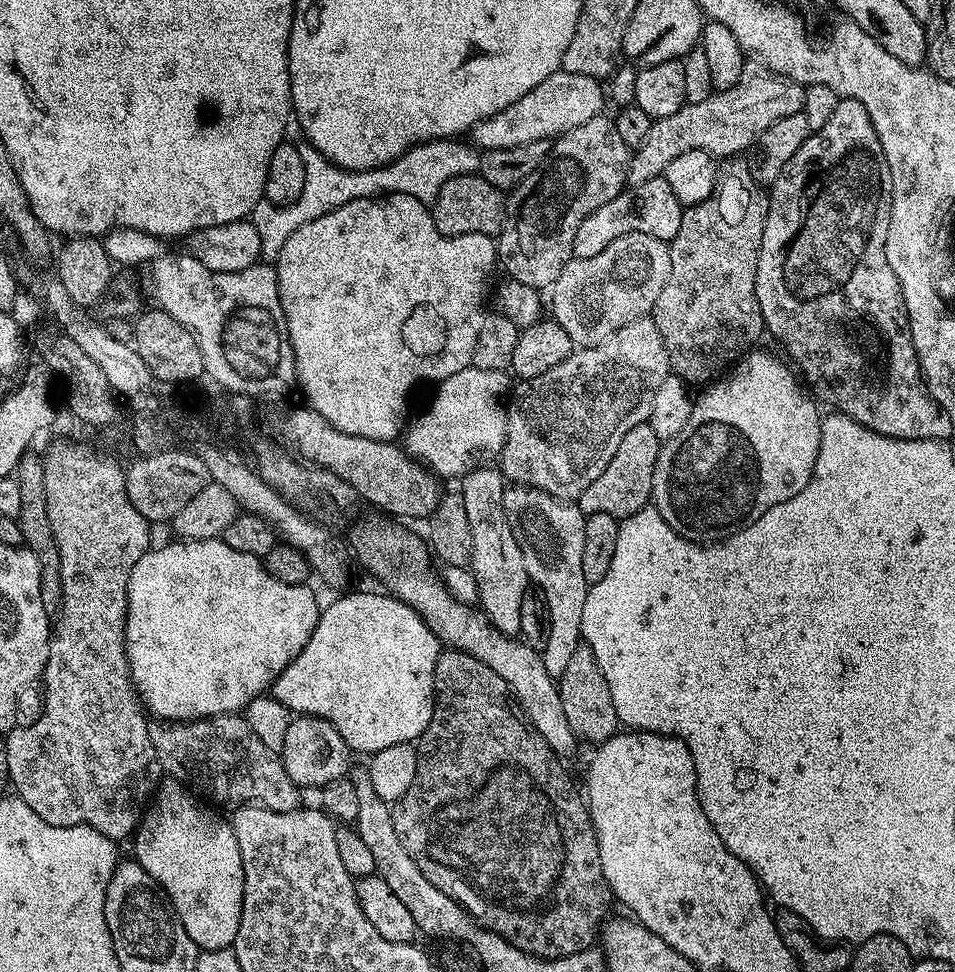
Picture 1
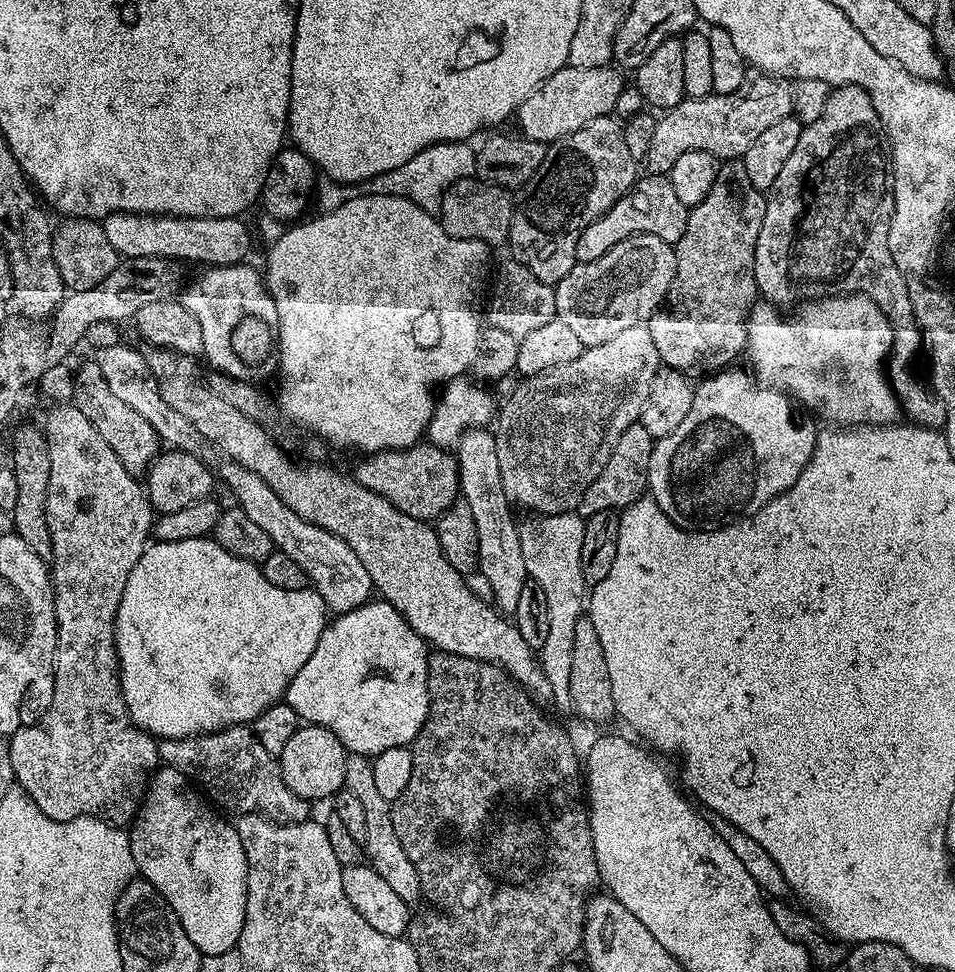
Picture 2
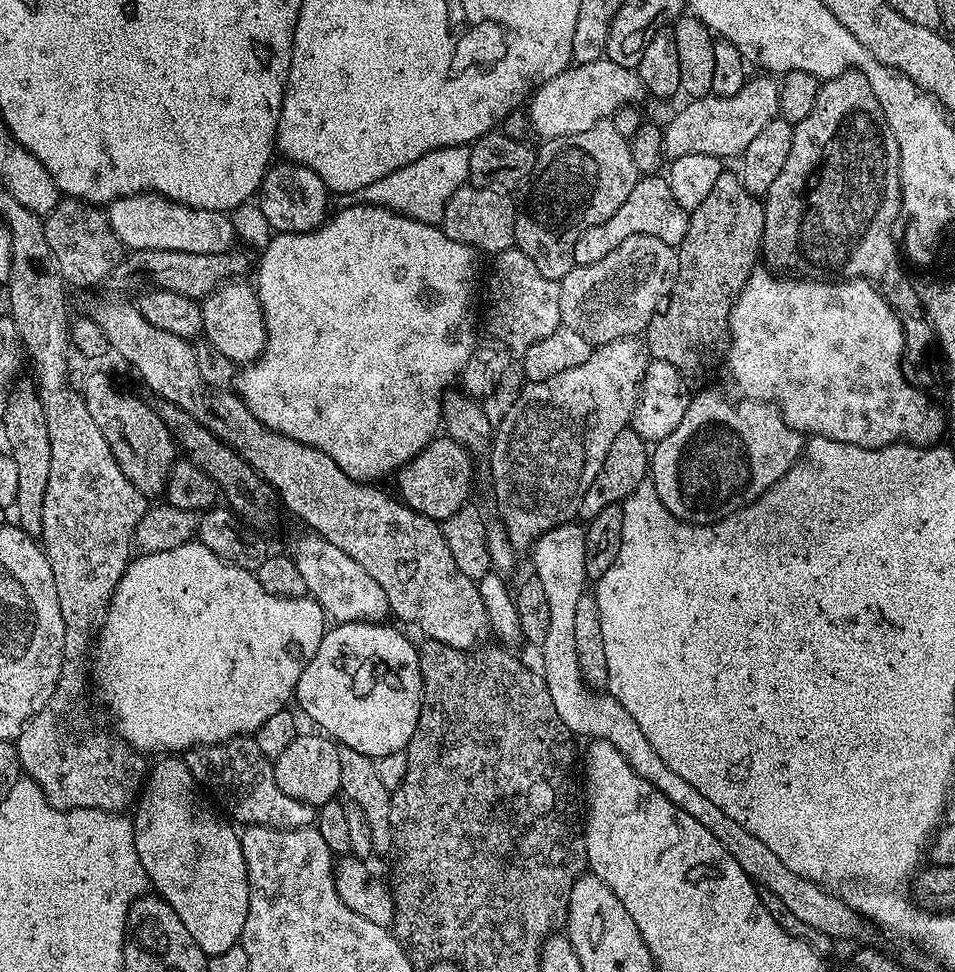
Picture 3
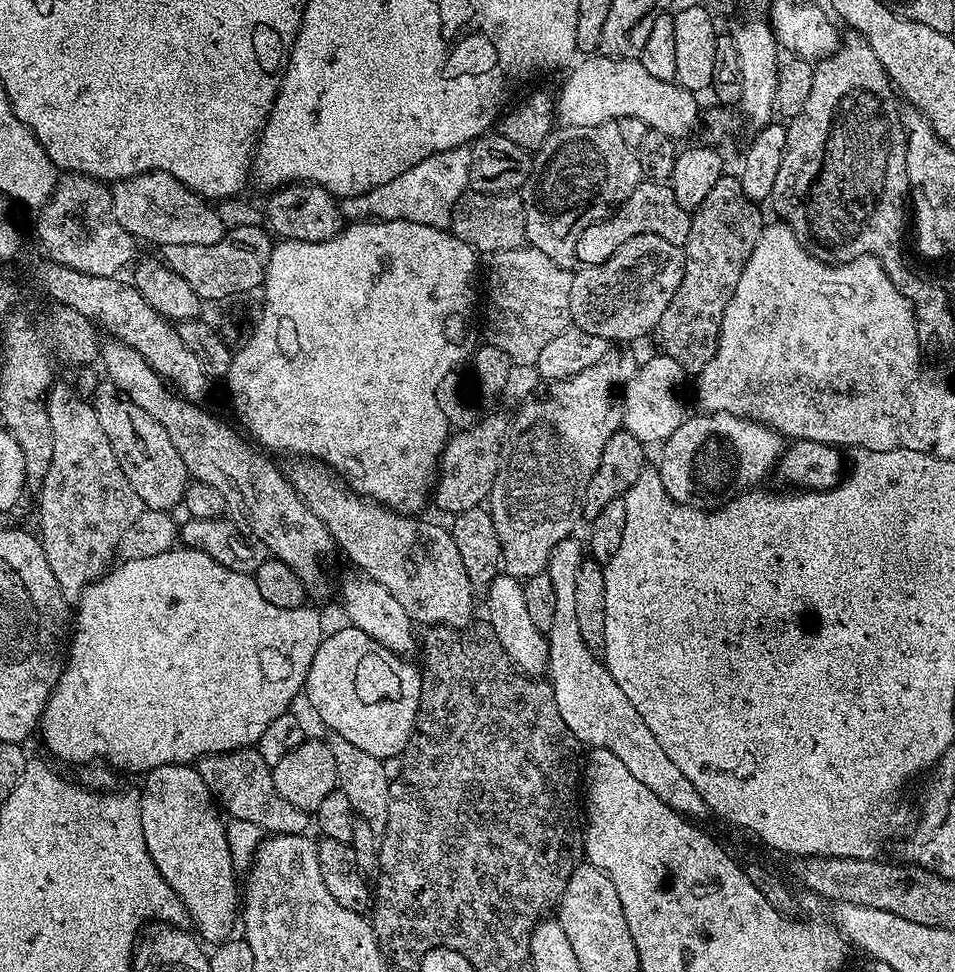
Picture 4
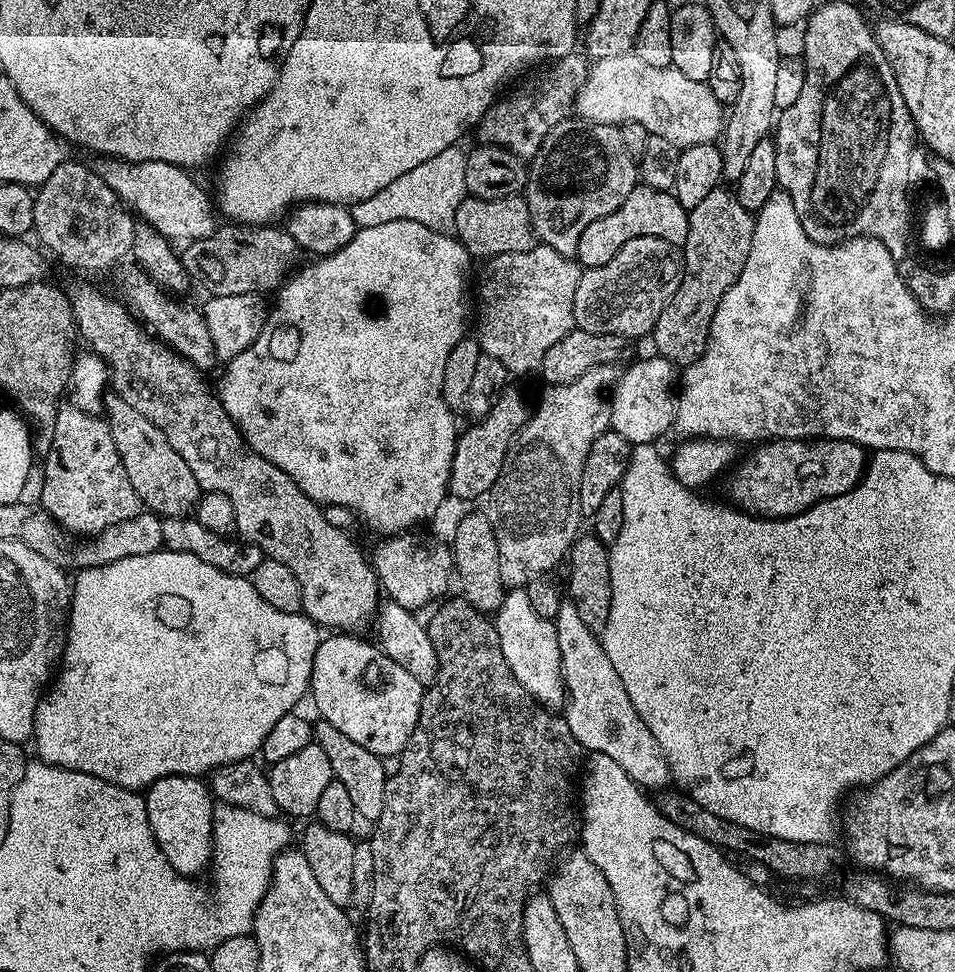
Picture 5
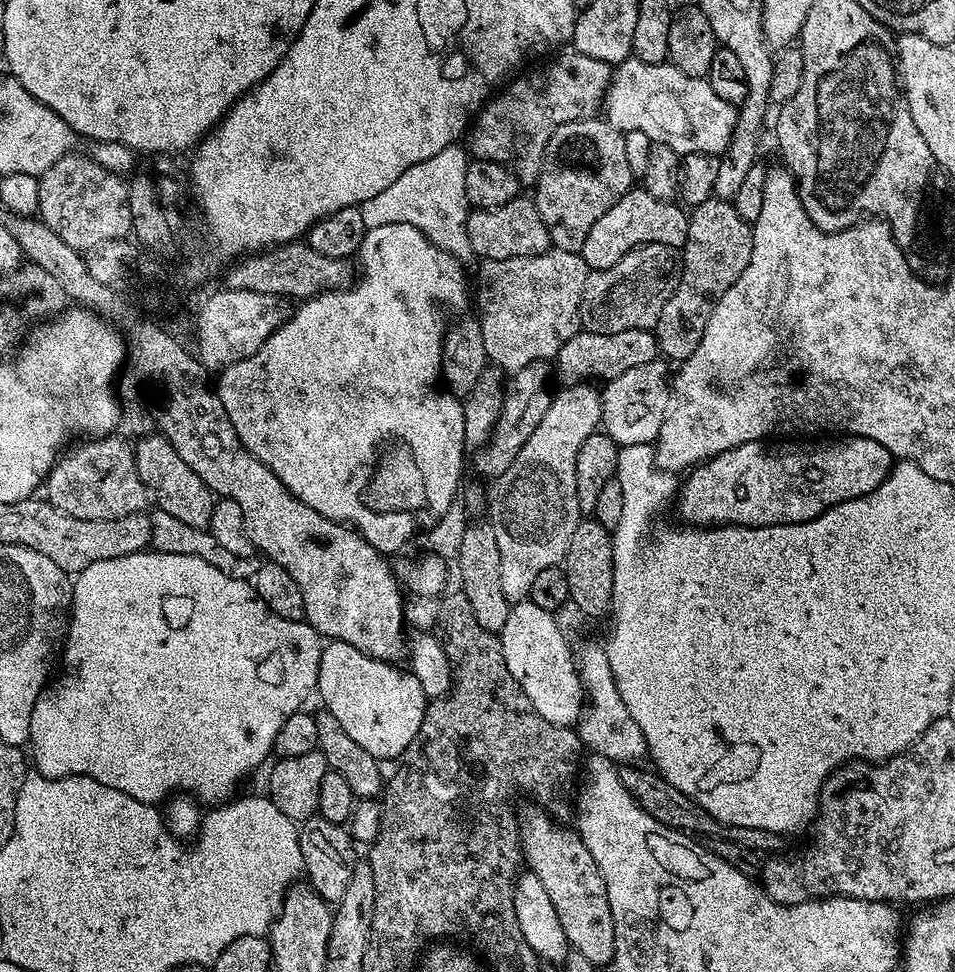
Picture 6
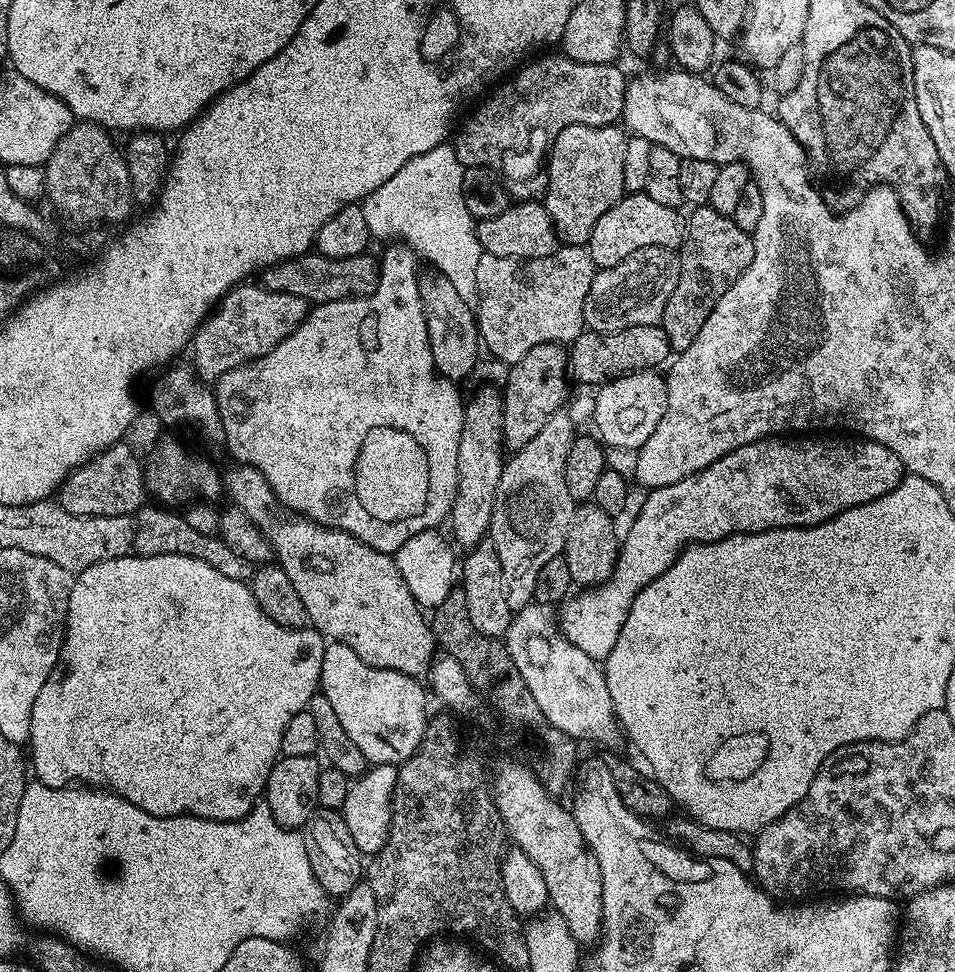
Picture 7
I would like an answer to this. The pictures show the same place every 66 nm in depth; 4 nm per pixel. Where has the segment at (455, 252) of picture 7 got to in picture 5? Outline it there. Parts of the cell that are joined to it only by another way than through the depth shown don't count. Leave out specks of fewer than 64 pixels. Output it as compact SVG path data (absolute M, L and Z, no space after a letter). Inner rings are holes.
M463 147L447 148L442 154L434 154L422 166L414 166L410 174L394 178L386 190L378 190L374 198L351 205L352 217L357 228L382 226L382 222L409 220L422 222L435 232L448 232L454 225L454 214L466 198L466 152Z

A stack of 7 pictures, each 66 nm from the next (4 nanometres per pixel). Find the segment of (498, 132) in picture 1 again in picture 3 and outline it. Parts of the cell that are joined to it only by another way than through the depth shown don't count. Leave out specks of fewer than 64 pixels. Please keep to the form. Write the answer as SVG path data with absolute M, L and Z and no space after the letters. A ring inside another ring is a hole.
M607 58L586 62L585 64L573 63L562 74L545 80L535 92L532 93L526 104L526 115L533 133L537 132L540 138L553 140L566 134L578 134L578 130L590 130L600 120L612 117L621 104L636 104L639 96L645 95L644 83L633 69L624 64L615 64Z

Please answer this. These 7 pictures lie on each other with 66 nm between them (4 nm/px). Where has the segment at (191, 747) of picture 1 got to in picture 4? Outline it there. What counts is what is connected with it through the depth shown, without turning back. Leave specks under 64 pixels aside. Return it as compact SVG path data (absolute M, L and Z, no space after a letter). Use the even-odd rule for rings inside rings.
M241 748L239 752L218 752L211 756L202 756L195 761L194 767L202 776L202 781L212 792L216 804L233 820L254 822L261 833L274 836L302 836L309 831L309 813L290 806L278 790L274 790L272 769L260 757L259 751Z

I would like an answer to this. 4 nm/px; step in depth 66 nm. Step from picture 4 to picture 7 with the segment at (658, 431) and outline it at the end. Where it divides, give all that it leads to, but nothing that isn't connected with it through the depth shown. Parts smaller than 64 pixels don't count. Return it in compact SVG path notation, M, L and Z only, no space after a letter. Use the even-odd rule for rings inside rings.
M645 370L609 380L608 383L599 385L597 392L600 393L596 396L592 416L596 419L595 431L599 439L608 448L639 450L646 442L646 438L654 434L658 422L662 422L662 414L666 410L668 401L668 382L659 371Z

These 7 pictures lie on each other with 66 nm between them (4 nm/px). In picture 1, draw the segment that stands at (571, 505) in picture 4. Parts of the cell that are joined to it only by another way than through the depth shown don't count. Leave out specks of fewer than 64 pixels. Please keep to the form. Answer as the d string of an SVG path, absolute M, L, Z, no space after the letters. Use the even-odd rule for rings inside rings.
M651 315L630 322L630 326L622 326L622 330L614 330L610 338L594 346L577 347L565 360L558 362L558 366L550 366L546 374L515 385L506 404L508 429L504 448L498 453L500 471L509 481L540 488L559 500L579 501L582 490L606 470L622 438L626 438L634 426L648 423L654 394L658 394L658 386L662 386L668 375L666 346Z

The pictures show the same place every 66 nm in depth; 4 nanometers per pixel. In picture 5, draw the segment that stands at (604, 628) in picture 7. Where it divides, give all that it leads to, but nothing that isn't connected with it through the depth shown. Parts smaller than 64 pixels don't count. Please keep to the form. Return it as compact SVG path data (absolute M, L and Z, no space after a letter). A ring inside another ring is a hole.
M809 438L807 440L774 440L761 443L748 457L741 459L731 473L732 481L728 484L728 496L735 507L754 516L779 518L797 516L818 502L846 494L864 477L866 450L861 444L849 440L825 440Z

